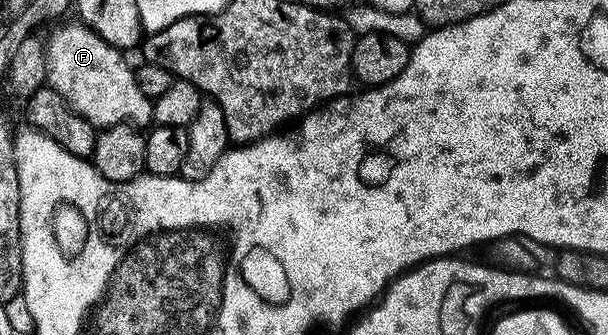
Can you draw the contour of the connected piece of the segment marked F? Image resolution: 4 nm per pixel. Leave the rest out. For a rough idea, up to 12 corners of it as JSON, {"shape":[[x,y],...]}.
{"shape":[[83,22],[47,40],[50,86],[98,129],[153,126],[133,64]]}

